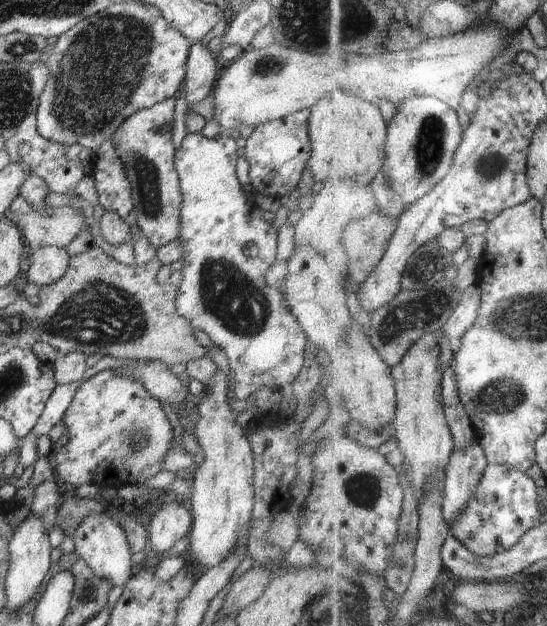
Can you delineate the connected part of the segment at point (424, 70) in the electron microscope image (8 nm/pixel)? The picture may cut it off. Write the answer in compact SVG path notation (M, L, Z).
M482 16L474 28L456 36L426 38L414 50L376 56L354 52L311 55L284 48L274 41L262 50L246 49L226 66L212 96L215 100L212 118L222 132L227 127L239 129L240 124L258 126L284 118L296 110L312 108L327 92L350 92L376 105L382 100L392 100L398 108L410 98L434 96L450 104L454 110L460 110L462 96L472 86L474 78L480 79L479 76L486 74L485 68L508 50L513 37L514 34L510 34L500 20Z

